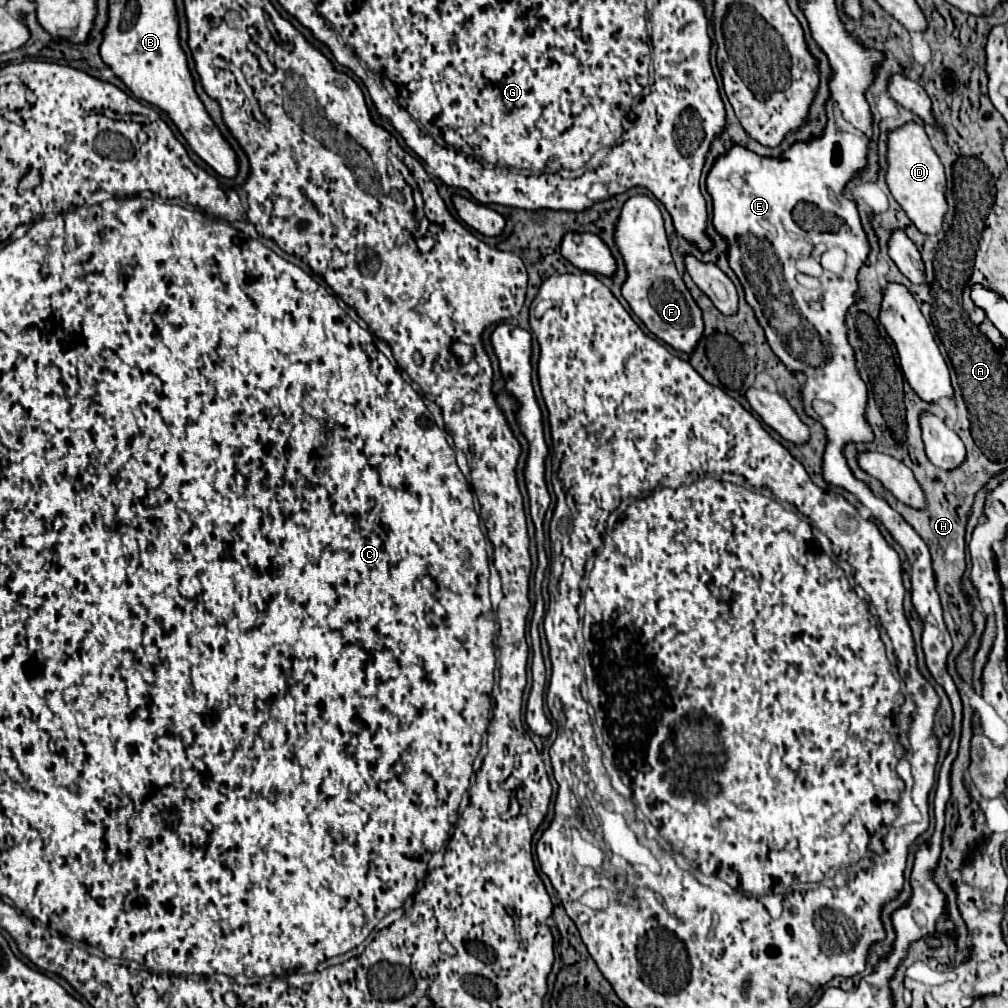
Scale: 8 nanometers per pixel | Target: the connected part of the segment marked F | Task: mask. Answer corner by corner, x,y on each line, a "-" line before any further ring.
632,195
620,211
614,227
614,243
624,259
626,281
622,283
622,297
628,301
634,315
664,343
678,351
690,353
704,331
702,313
688,293
682,277
674,267
664,223
656,201
648,195

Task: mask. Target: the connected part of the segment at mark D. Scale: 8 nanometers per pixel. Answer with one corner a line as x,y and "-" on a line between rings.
908,121
902,127
888,133
888,169
886,169
886,183
892,191
892,197
898,201
898,205
906,211
906,215
912,219
912,223
922,233
936,233
942,225
942,217
946,213
946,177
944,167
934,153
928,135
924,133
924,127

